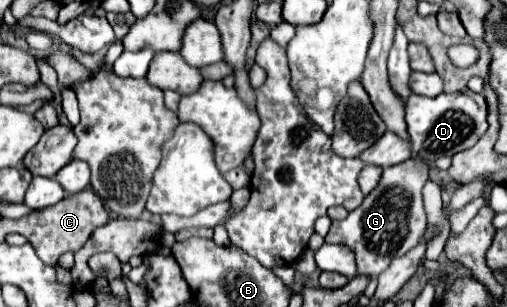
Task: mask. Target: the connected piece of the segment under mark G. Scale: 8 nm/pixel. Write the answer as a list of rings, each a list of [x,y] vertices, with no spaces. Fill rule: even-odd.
[[[414,156],[402,164],[384,168],[382,180],[364,202],[348,212],[344,220],[334,220],[326,236],[328,244],[344,244],[356,254],[358,276],[382,274],[394,258],[404,256],[418,246],[426,232],[426,214],[422,208],[422,188],[428,182],[428,164]]]

